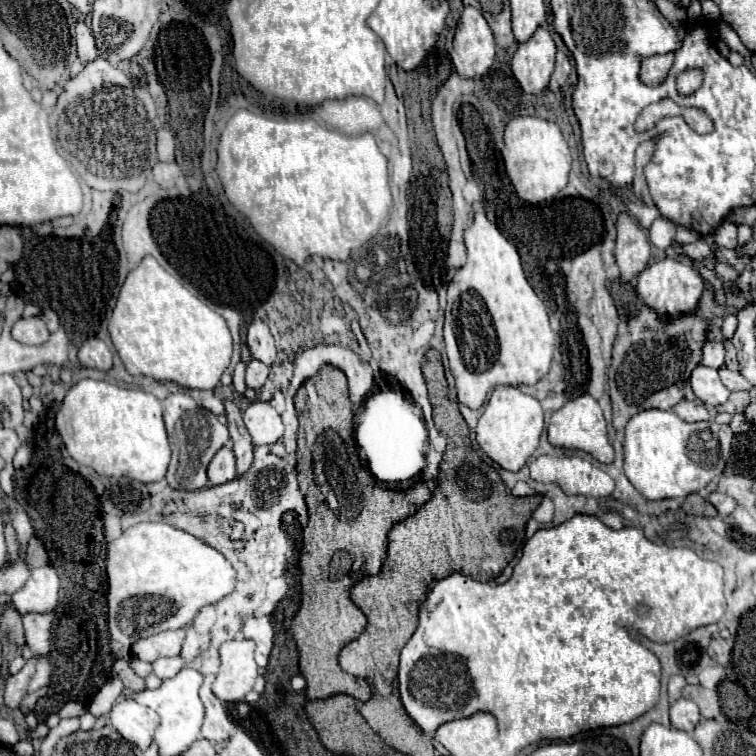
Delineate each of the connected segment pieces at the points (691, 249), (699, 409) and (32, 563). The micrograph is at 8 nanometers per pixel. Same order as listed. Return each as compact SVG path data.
M698 238L696 242L692 244L686 244L684 246L684 252L690 256L690 258L696 258L696 260L706 260L706 258L714 258L714 250L710 248L710 244L702 238Z
M682 400L674 408L674 414L678 414L686 422L700 422L700 420L710 420L710 412L700 400Z
M34 536L30 538L28 542L28 548L26 548L26 564L32 568L38 568L38 566L44 566L48 564L48 556L46 556L46 550L42 546L42 542Z

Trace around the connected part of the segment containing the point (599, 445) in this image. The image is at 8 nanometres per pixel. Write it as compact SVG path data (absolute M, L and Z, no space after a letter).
M582 394L574 400L568 400L560 410L552 412L550 422L548 422L548 440L554 446L562 446L562 448L578 448L578 450L582 448L584 452L592 454L598 462L614 460L614 448L606 434L606 422L602 416L602 408L590 394Z

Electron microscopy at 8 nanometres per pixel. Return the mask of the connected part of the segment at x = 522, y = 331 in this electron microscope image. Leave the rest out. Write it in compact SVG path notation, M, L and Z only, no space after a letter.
M484 210L476 212L474 224L464 232L464 242L468 248L468 260L456 272L448 288L444 344L450 370L456 380L456 392L460 404L468 408L480 408L486 400L486 394L498 384L534 386L540 378L544 378L552 364L556 334L550 328L548 310L544 302L536 296L536 292L532 290L532 286L524 276L516 246L510 244L492 222L488 222Z

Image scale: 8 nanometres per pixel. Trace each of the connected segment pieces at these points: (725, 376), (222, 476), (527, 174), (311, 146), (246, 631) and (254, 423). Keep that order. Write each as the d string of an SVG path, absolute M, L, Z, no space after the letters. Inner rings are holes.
M720 368L720 378L722 378L722 384L730 390L730 392L734 392L734 390L752 390L752 386L740 376L740 372L732 372L732 370L728 370L728 368Z
M228 440L212 458L208 466L208 480L210 484L226 484L236 478L236 460L232 452L232 442Z
M520 116L510 120L504 132L502 156L506 164L506 174L512 180L516 194L530 204L538 204L556 196L568 182L572 162L570 148L554 122L536 116Z
M238 110L226 124L220 144L218 144L218 164L216 164L216 172L220 176L220 182L224 186L226 198L232 202L232 206L242 212L250 224L254 226L254 230L266 240L270 242L282 256L294 260L298 266L304 266L304 262L318 254L322 258L342 258L346 260L350 256L352 250L360 248L364 242L368 242L374 234L378 234L378 230L390 220L390 210L392 210L392 192L390 192L390 182L388 182L388 160L386 156L378 150L376 138L372 138L374 134L366 132L366 134L358 134L358 136L348 136L336 130L330 130L326 126L320 126L316 120L270 120L264 116L258 116L250 110Z
M246 616L244 624L242 624L242 634L244 638L252 638L256 642L256 662L258 666L266 666L270 650L272 650L272 642L274 642L274 628L268 616L262 618L254 618L254 616Z
M252 402L244 416L244 424L252 436L254 446L262 444L274 444L284 434L284 424L280 420L280 414L274 410L270 402Z

